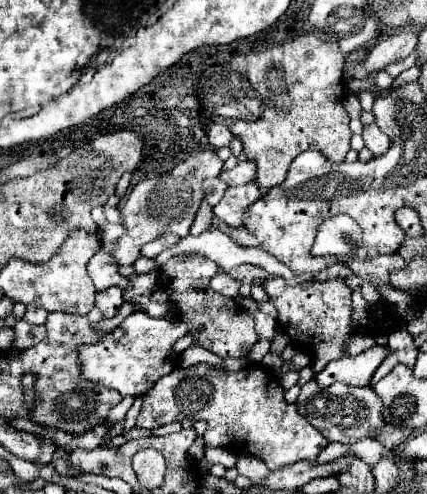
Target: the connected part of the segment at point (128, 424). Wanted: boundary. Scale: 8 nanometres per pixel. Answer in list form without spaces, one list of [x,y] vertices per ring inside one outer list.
[[[135,397],[135,403],[133,403],[133,407],[129,409],[129,413],[127,413],[127,417],[125,417],[125,427],[123,427],[125,431],[135,425],[135,419],[137,419],[137,415],[139,415],[139,411],[141,411],[141,403],[143,403],[143,397]]]

